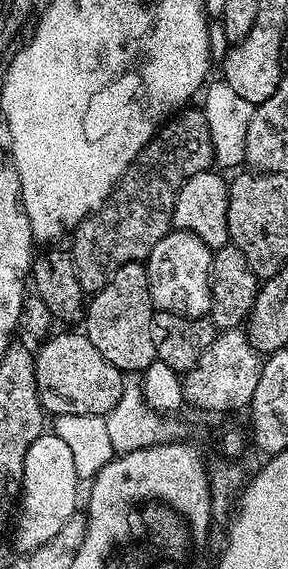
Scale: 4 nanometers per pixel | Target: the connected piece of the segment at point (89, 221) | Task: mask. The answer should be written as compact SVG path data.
M183 109L174 117L167 120L156 131L155 136L141 149L141 153L131 162L129 169L117 181L117 185L109 193L109 197L92 215L87 215L75 228L70 236L69 250L71 259L75 262L77 281L84 293L100 291L107 284L110 272L116 271L126 263L138 263L146 260L147 255L172 230L171 214L175 208L175 194L197 173L208 170L215 158L215 150L211 145L211 134L207 125L207 118L202 110Z

